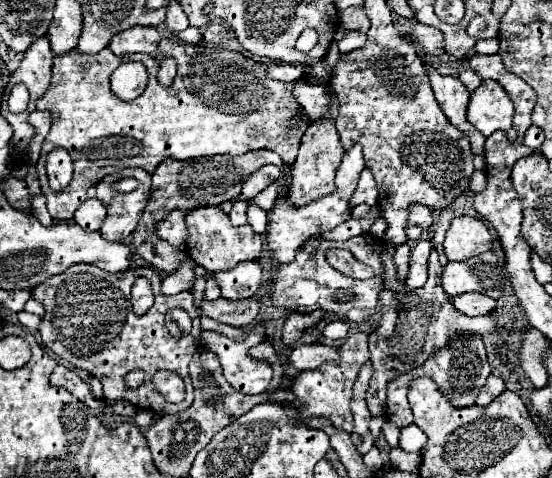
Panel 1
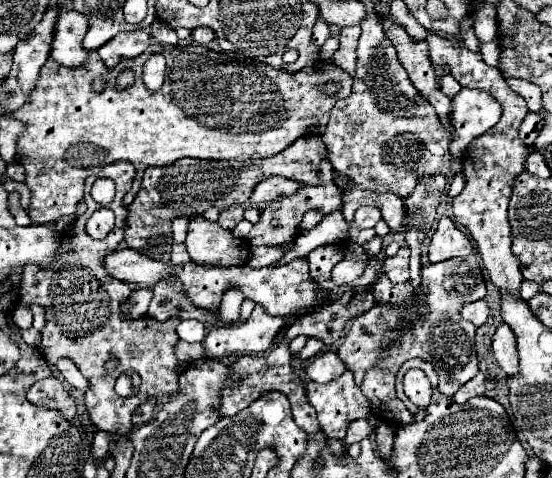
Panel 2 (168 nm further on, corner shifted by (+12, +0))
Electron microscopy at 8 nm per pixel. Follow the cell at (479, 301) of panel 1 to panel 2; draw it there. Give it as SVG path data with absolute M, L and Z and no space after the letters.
M478 300L478 302L470 302L462 308L462 318L464 320L470 320L474 326L482 326L486 320L488 320L488 306L484 300Z

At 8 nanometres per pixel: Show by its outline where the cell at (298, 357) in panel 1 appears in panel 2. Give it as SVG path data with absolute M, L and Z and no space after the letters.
M326 352L322 356L316 356L314 360L310 360L306 364L306 374L320 384L332 382L336 378L340 378L340 374L344 374L344 362L340 360L340 356L336 352Z

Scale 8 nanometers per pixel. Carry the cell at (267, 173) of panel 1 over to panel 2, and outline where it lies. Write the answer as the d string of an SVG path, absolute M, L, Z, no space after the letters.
M272 176L272 178L260 182L260 184L254 188L254 194L250 196L250 202L252 202L252 204L272 202L272 200L278 200L278 198L282 198L282 196L292 196L292 194L296 194L300 188L302 188L302 184L296 182L296 180L288 180L288 178L282 178L282 176Z

